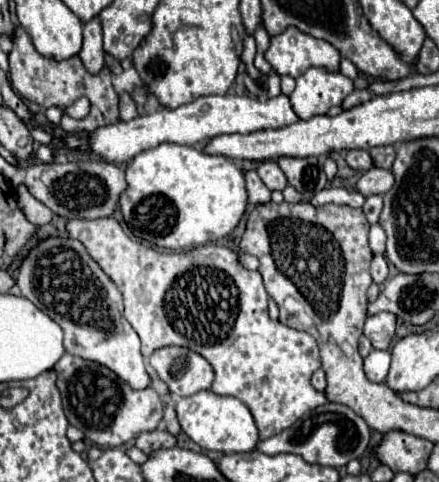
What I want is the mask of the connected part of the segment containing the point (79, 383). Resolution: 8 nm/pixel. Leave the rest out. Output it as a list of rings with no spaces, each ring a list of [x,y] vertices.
[[[64,353],[60,357],[60,361],[54,365],[54,371],[58,375],[56,387],[62,395],[62,405],[64,405],[66,419],[70,421],[70,425],[80,429],[88,441],[92,441],[98,447],[120,447],[120,445],[128,443],[130,439],[138,437],[144,431],[154,431],[162,421],[162,401],[152,387],[132,389],[124,379],[120,379],[108,367],[98,365],[94,361],[86,361],[82,357],[76,357],[76,355],[70,355],[70,353]]]

